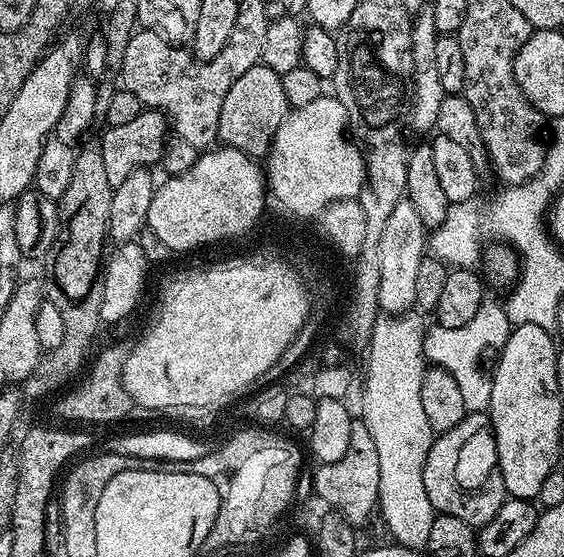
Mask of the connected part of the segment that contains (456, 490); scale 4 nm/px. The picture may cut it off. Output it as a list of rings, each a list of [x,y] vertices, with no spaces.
[[[467,413],[455,429],[440,432],[434,438],[423,465],[423,489],[431,497],[434,512],[459,517],[467,525],[479,529],[507,498],[503,477],[497,470],[497,442],[493,436],[493,422],[485,413]]]

